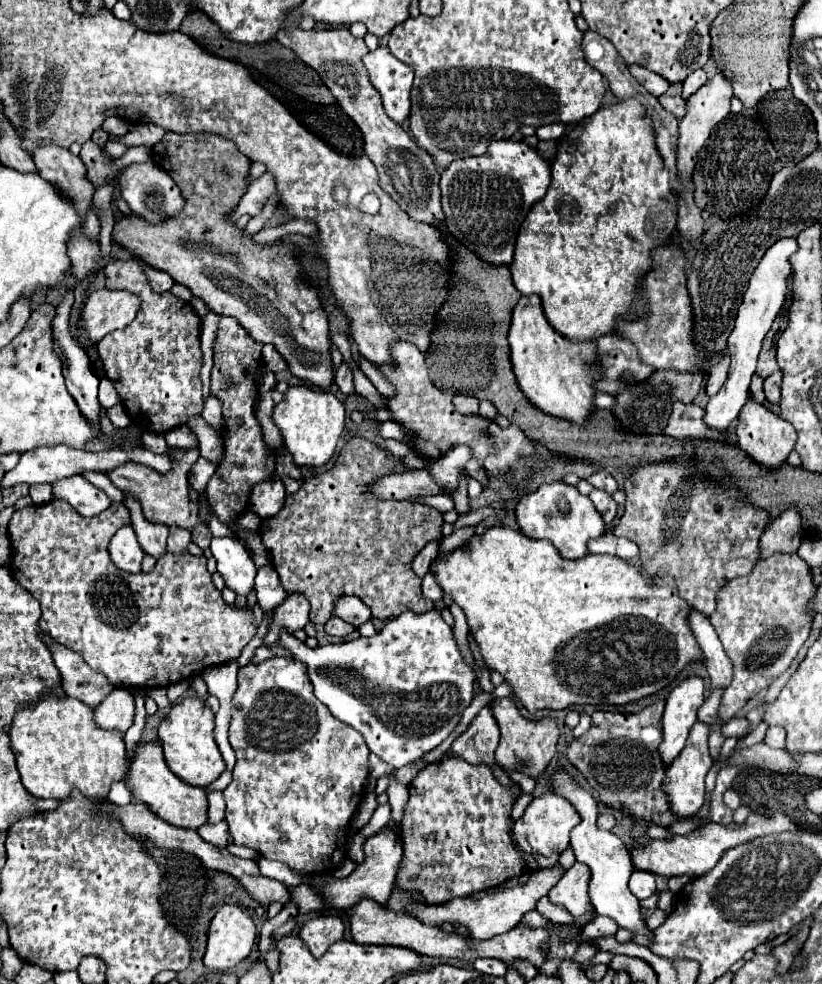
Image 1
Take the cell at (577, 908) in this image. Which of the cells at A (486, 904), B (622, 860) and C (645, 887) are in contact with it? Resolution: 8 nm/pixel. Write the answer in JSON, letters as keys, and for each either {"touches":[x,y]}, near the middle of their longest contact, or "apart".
{"A":{"touches":[556,883]},"B":{"touches":[588,885]},"C":"apart"}

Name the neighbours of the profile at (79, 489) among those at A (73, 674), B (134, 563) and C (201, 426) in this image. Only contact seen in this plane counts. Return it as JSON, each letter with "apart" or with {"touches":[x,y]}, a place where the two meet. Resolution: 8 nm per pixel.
{"A":"apart","B":"apart","C":"apart"}

